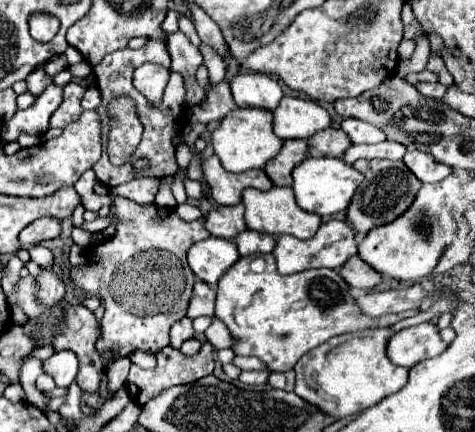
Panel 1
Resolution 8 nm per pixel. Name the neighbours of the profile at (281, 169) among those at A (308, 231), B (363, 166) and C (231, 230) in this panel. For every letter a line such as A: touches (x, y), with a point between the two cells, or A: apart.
A: touches (281, 186)
B: apart
C: apart

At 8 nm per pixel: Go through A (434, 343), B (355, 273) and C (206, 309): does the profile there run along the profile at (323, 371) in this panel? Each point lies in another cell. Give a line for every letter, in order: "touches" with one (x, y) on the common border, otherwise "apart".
A: touches (389, 358)
B: apart
C: apart

